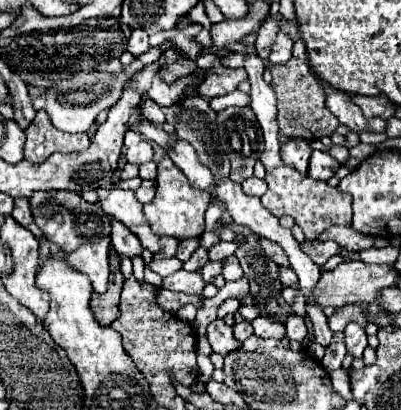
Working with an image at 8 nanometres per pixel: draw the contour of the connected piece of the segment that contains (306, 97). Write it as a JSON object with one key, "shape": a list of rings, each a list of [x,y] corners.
{"shape":[[[291,58],[287,64],[273,64],[271,74],[273,74],[271,88],[275,90],[277,96],[277,124],[285,136],[319,140],[323,136],[331,136],[337,130],[339,122],[325,106],[325,92],[321,88],[321,82],[311,72],[305,60]]]}

